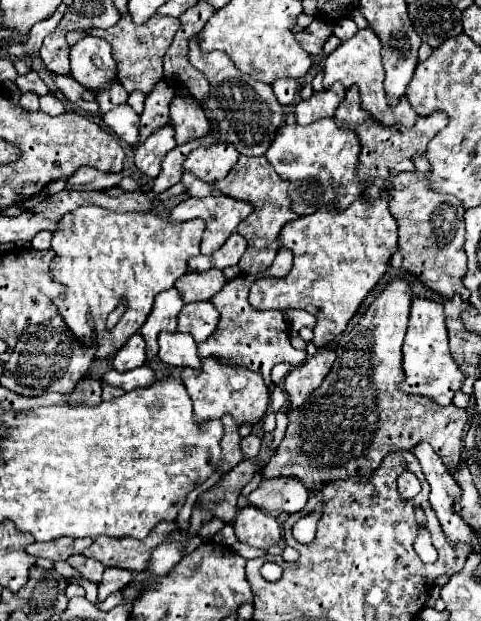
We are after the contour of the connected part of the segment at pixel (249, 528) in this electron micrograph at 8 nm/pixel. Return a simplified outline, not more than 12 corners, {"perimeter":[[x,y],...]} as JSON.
{"perimeter":[[240,509],[238,541],[264,551],[282,539],[280,523],[266,513]]}

